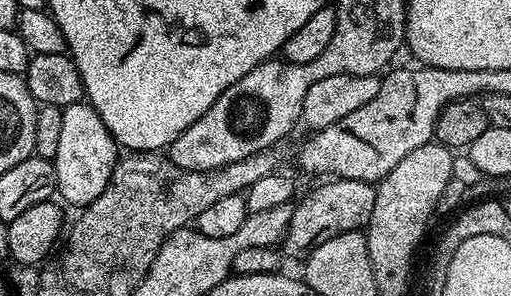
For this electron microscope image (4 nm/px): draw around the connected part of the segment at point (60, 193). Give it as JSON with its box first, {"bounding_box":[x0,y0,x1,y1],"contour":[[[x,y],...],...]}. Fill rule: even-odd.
{"bounding_box":[52,100,120,208],"contour":[[[83,100],[64,106],[62,115],[64,121],[60,145],[52,159],[58,185],[56,194],[67,207],[85,208],[92,204],[92,200],[96,200],[96,196],[100,196],[100,192],[104,192],[104,188],[108,188],[108,180],[112,180],[114,166],[120,157],[120,147],[89,102]]]}

